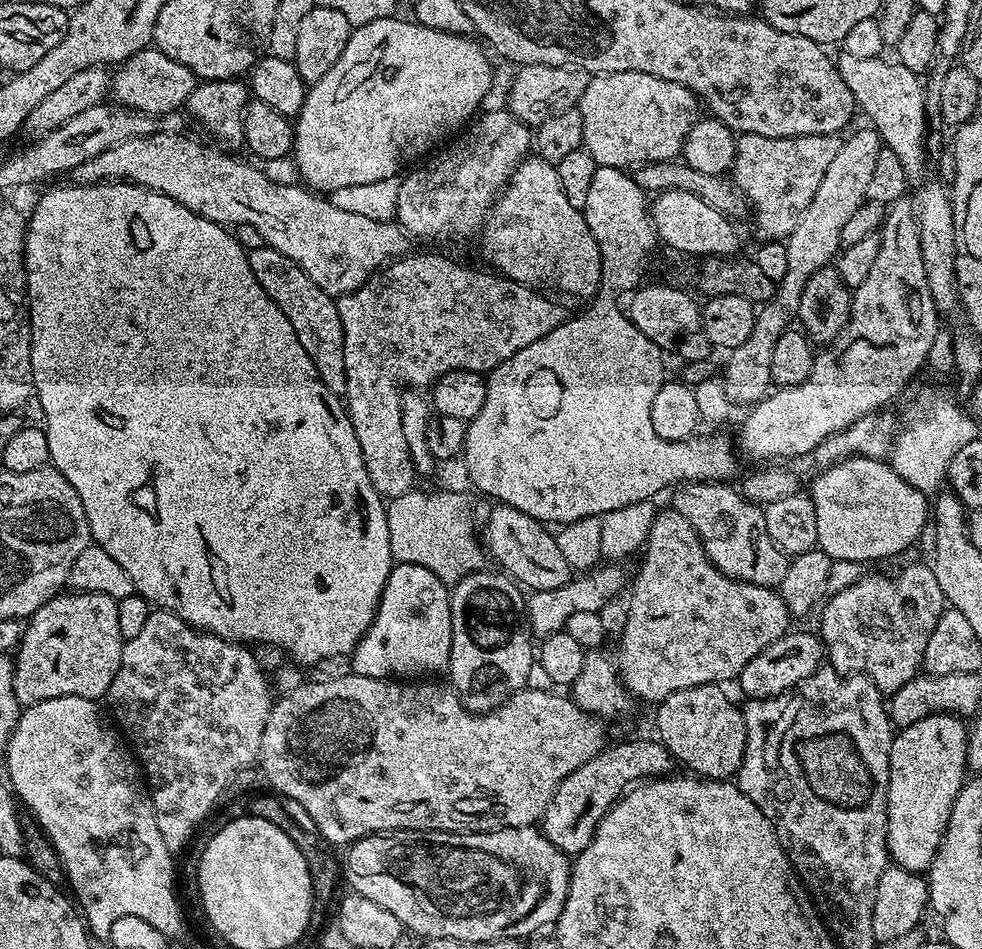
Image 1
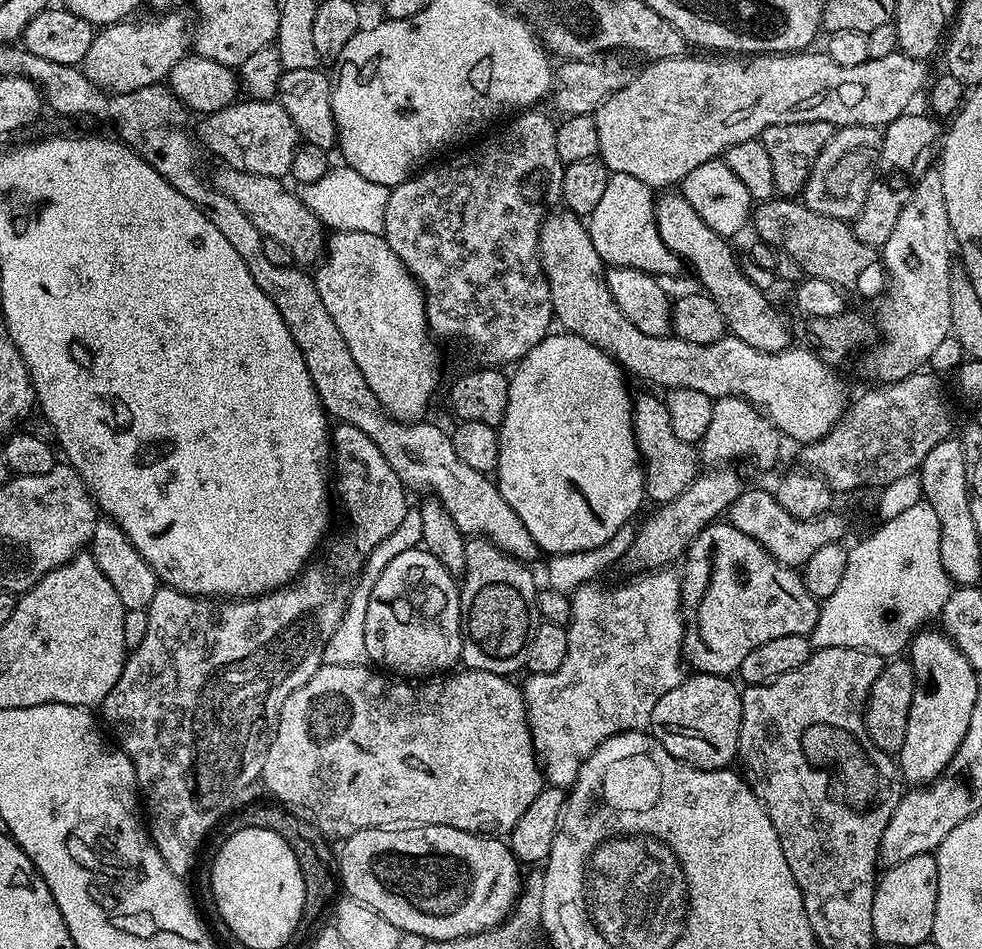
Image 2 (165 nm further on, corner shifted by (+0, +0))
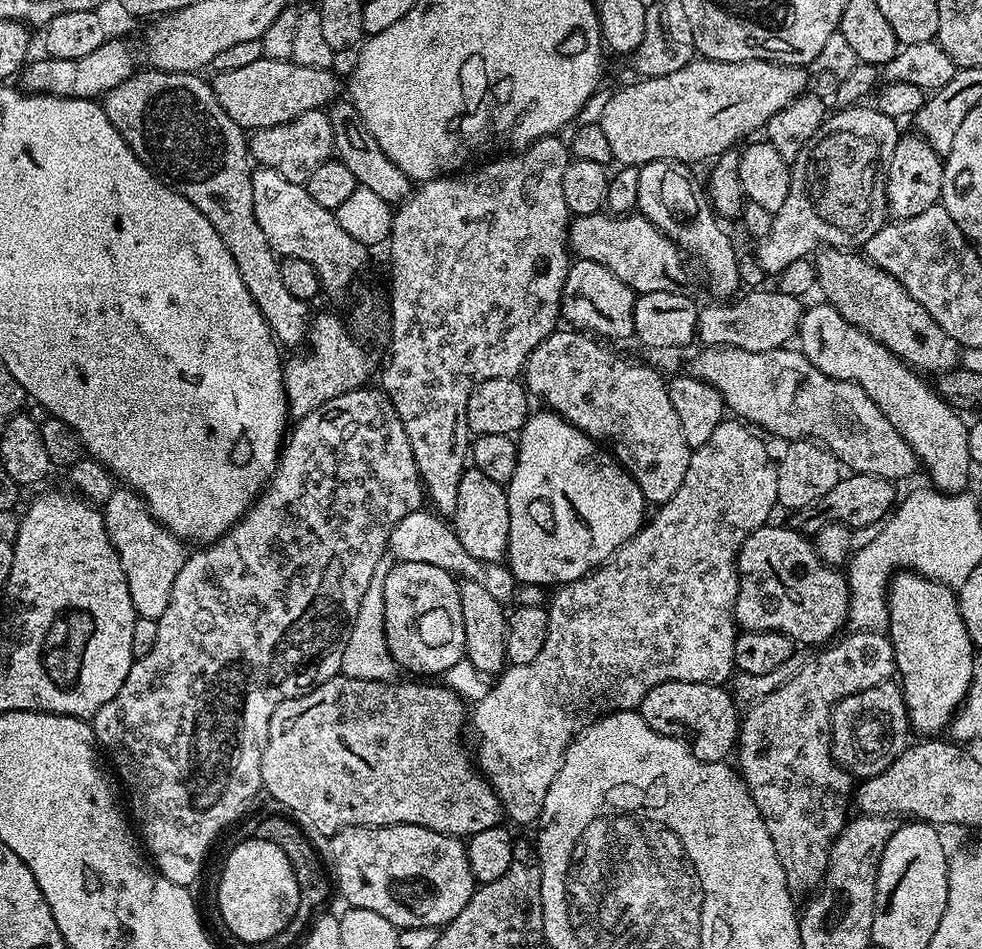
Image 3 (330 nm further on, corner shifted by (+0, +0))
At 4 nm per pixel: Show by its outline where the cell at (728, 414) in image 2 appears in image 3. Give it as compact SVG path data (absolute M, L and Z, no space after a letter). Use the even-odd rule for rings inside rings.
M726 418L714 429L714 434L710 434L707 442L702 442L702 446L693 448L688 469L686 474L680 477L680 485L674 498L670 498L655 509L656 517L653 518L652 524L650 520L641 526L605 564L601 564L599 568L589 572L580 580L559 585L551 593L550 603L547 605L548 633L546 646L542 646L542 654L538 654L534 662L505 667L495 683L489 687L487 694L475 701L473 708L476 709L473 712L471 709L470 712L471 727L472 724L476 727L474 760L488 785L495 790L503 815L507 819L509 816L516 824L535 825L539 821L546 790L550 790L550 782L554 782L558 770L564 764L566 750L571 746L572 741L597 718L609 712L630 712L639 709L642 698L646 698L646 694L650 694L654 686L662 686L662 682L702 682L724 686L733 679L736 666L734 642L738 635L734 613L736 595L740 589L740 573L736 566L736 556L740 553L742 542L746 542L749 534L769 523L768 515L771 514L772 508L777 507L778 498L776 464L772 462L768 464L768 448L755 434L757 435L747 423L736 418Z

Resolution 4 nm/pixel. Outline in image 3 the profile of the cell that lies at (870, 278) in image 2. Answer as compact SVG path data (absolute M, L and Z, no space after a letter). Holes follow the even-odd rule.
M830 248L819 253L815 261L819 293L851 325L858 326L904 363L923 373L939 374L959 365L962 349L955 336L938 326L930 312L891 274L852 250Z

